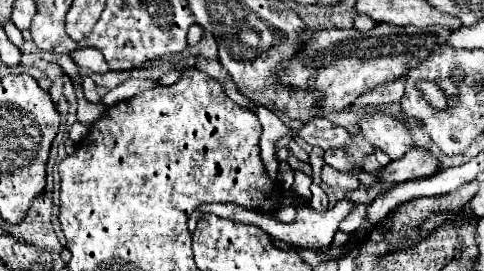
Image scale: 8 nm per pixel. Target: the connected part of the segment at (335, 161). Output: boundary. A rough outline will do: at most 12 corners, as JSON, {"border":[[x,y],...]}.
{"border":[[324,156],[324,162],[356,174],[354,166],[348,166],[346,156]]}

